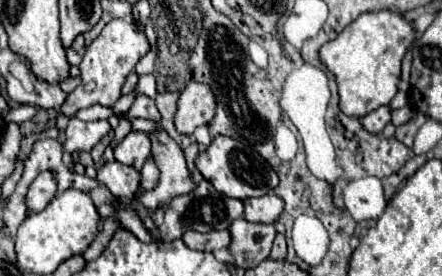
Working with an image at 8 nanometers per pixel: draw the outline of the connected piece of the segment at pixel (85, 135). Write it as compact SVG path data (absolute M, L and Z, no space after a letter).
M73 117L65 129L67 141L63 143L63 151L67 153L91 151L109 131L111 127L107 121L81 121Z

